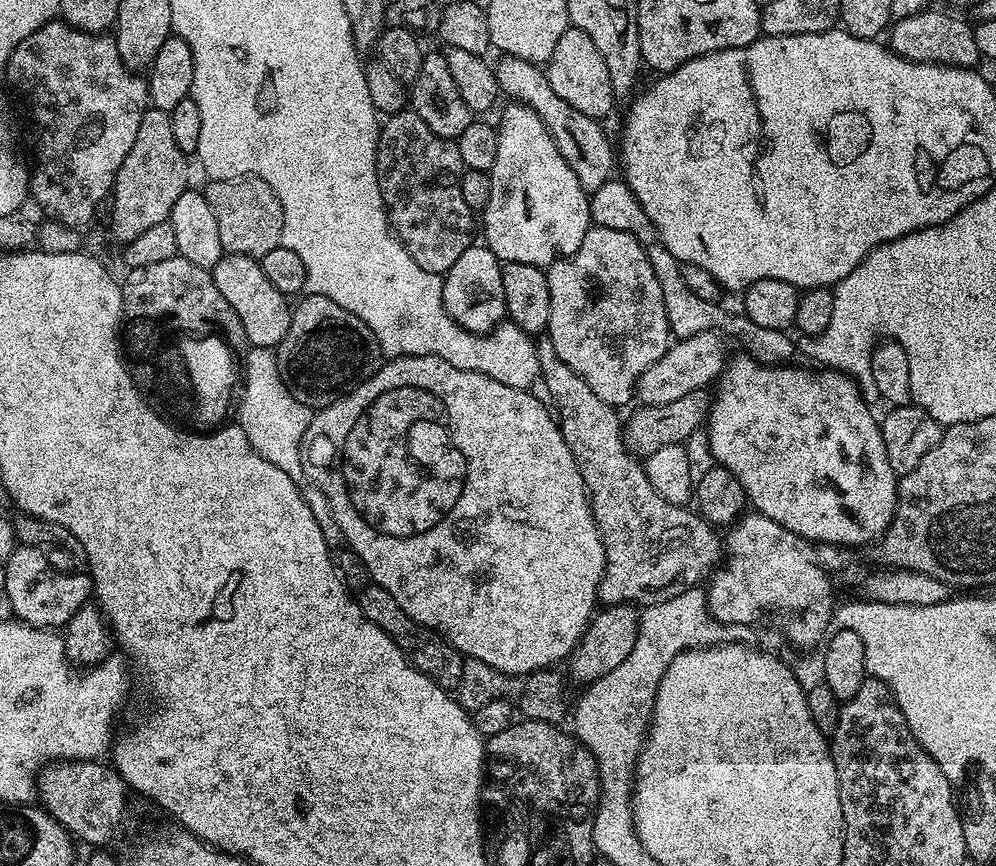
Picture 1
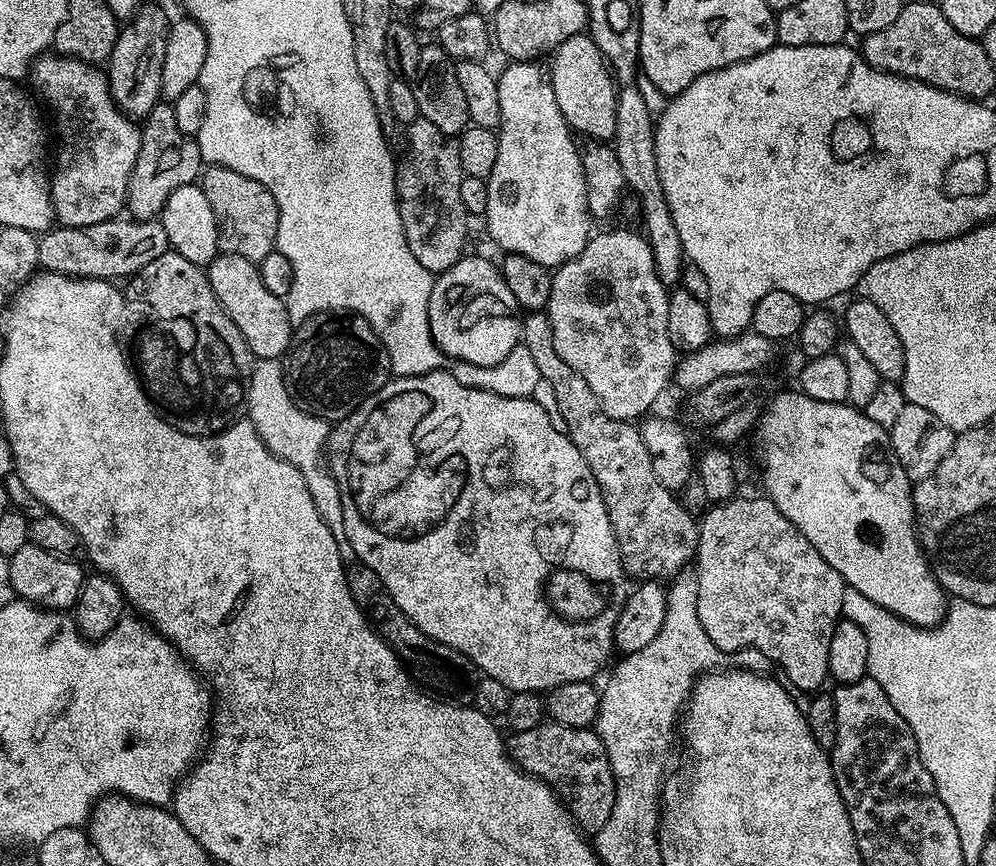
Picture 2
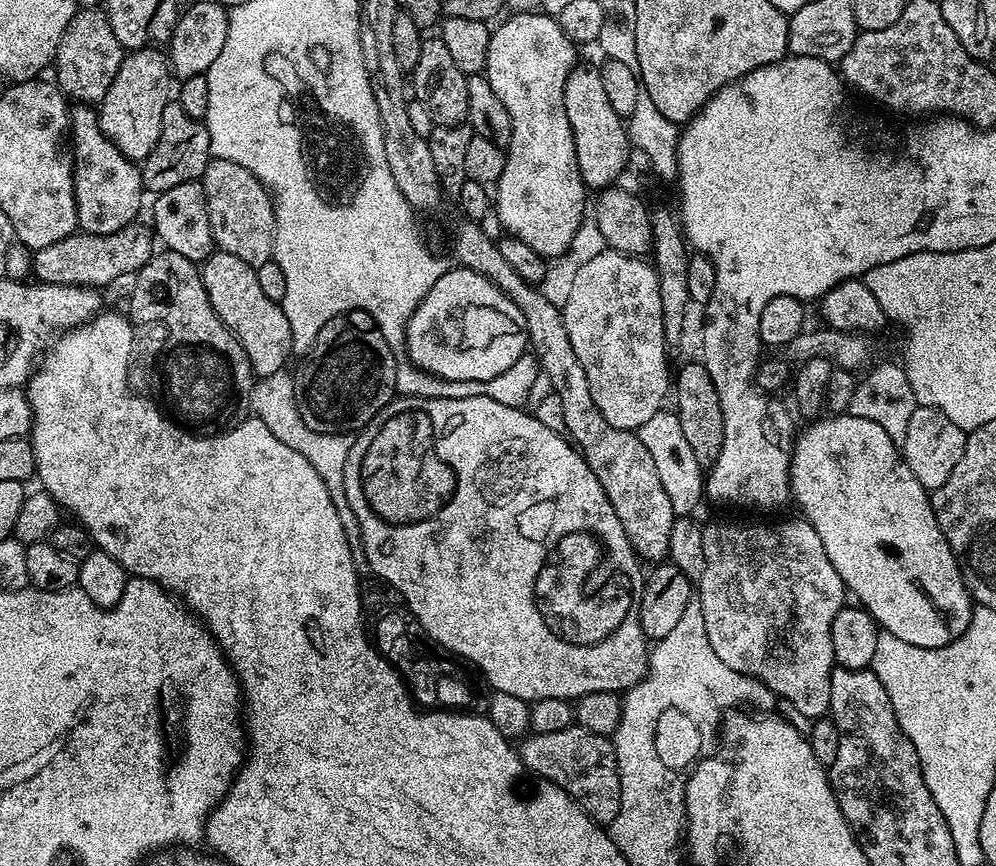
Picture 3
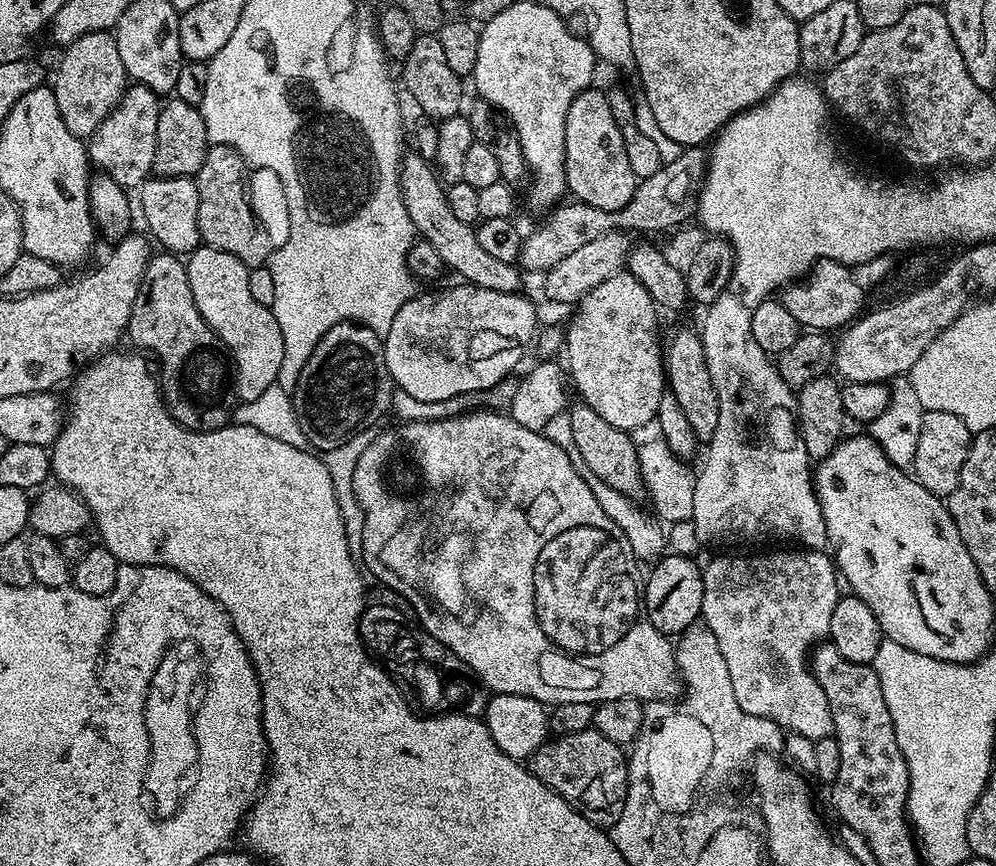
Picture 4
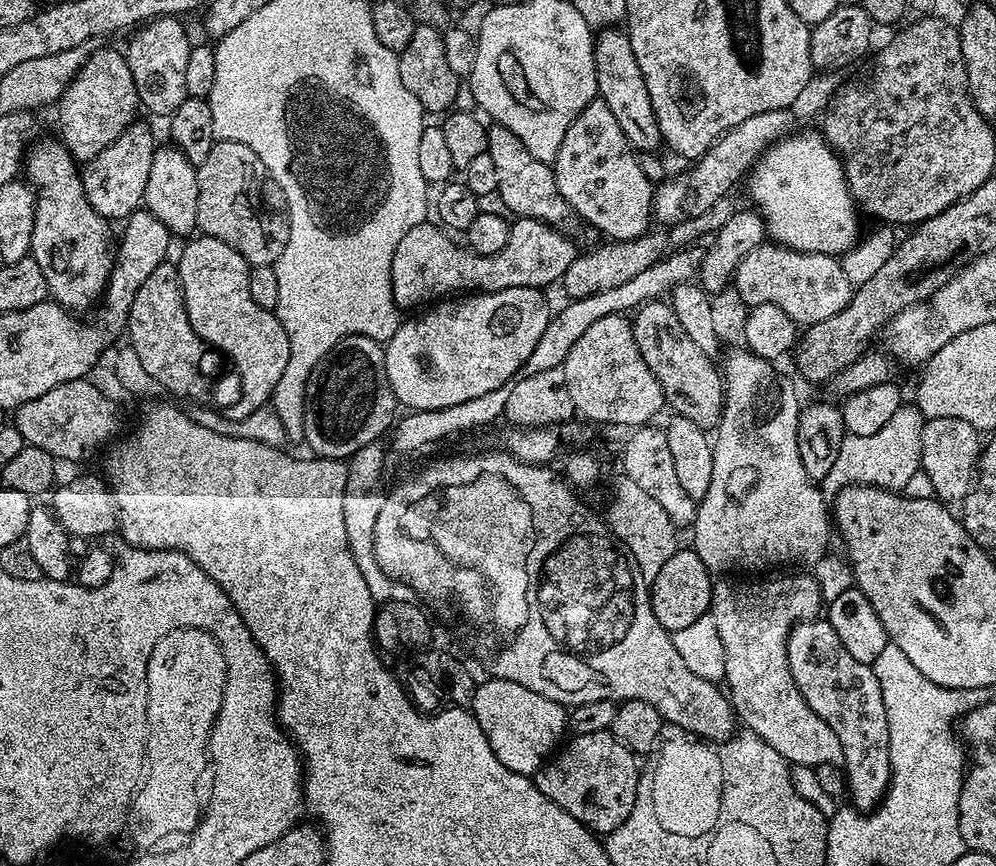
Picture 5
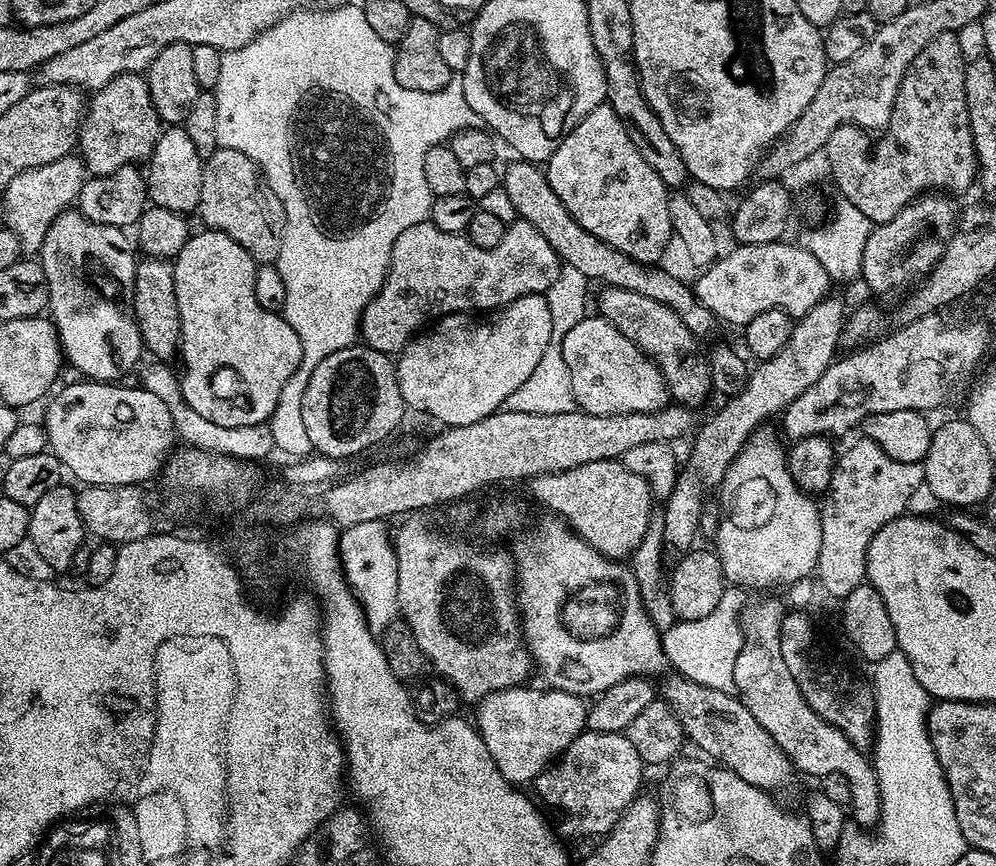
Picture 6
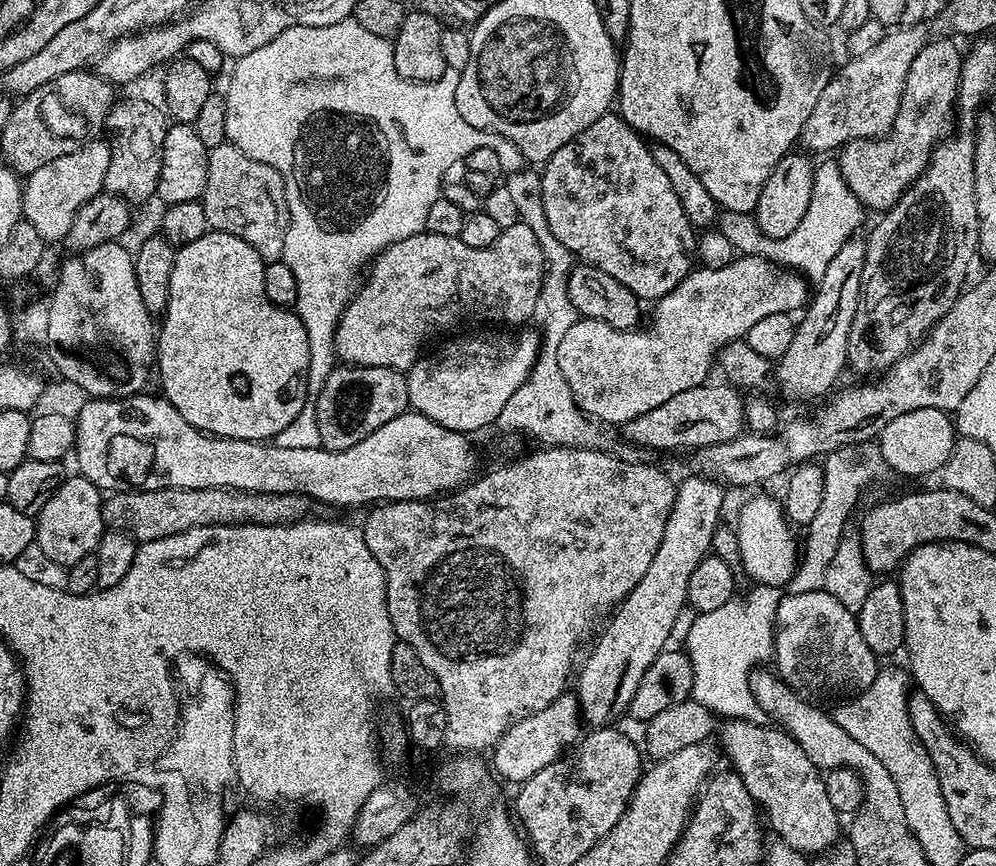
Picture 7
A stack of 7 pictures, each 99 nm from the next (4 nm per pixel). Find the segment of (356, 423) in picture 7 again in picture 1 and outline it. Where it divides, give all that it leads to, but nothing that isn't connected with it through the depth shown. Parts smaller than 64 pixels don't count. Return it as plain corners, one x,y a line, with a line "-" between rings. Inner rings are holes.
311,294
305,295
300,302
300,305
292,308
290,330
286,330
286,338
282,338
274,351
280,377
286,386
307,408
319,410
324,407
325,398
333,395
331,392
335,388
341,388
339,391
344,394
353,392
380,369
386,357
370,326
366,326
366,322
354,314
342,310
338,302

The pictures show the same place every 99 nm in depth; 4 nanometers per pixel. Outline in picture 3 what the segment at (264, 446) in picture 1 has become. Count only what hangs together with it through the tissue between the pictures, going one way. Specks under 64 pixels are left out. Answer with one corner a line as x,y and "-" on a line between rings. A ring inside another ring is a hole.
288,370
259,377
250,388
251,415
258,417
266,425
266,430
270,430
274,438
278,438
278,442
286,442
290,450
298,450
298,454
302,454
302,458
306,458
306,462
310,462
310,466
318,470
318,478
325,483
330,502
334,502
338,510
338,518
342,518
342,530
346,530
350,538
359,537
358,522
354,518
354,510
350,510
346,502
346,490
344,489
346,458
350,454
353,437
347,432
310,430
310,426
302,422
300,411
296,409
296,396
292,392
293,379
293,373

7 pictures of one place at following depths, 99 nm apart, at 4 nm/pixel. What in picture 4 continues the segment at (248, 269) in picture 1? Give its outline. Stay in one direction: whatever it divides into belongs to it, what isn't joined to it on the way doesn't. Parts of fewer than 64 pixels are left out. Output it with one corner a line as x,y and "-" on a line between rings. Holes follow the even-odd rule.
207,246
195,248
187,257
186,267
198,314
202,314
210,330
230,353
239,399
254,402
254,398
259,398
276,383
278,370
282,367
282,330
278,330
272,309
262,306
262,302
250,295
248,267
234,258
234,254
226,254
226,250

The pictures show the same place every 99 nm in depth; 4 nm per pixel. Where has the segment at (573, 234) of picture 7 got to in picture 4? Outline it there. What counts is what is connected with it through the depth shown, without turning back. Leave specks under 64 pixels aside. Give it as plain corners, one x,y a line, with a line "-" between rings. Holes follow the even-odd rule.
589,86
570,102
570,110
566,114
566,182
567,191
572,192
577,201
598,207
606,211
618,211
630,202
638,183
634,171
630,170
629,159
626,158
626,143
623,142
622,130
614,122
610,114
610,105
605,93

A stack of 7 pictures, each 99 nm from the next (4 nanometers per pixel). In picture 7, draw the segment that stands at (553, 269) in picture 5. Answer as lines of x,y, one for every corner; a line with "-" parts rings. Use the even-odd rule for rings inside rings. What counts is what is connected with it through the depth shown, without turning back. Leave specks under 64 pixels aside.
514,222
509,228
508,225
501,227
498,238
494,238
490,246
481,248
466,246
458,236
446,238
446,234
427,230
402,238
402,242
394,242
372,261
362,283
349,300
336,327
336,355
346,364
396,368
407,373
435,336
459,324
527,325
528,319
531,321
535,317
535,302
543,278
542,248
534,231
521,222

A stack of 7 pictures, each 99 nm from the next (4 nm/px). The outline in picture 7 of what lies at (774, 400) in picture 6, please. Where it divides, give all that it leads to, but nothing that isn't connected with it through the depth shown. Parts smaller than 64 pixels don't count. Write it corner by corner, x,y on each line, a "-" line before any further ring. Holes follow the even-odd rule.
853,238
846,242
846,246
842,246
842,250
838,250
830,266
826,266
826,274
822,274
815,285
810,303
799,317
790,347
775,365
775,383
780,383
790,395
800,400
808,400
811,396
827,397
837,387
836,379
843,374
844,368
846,372
850,326
860,301
867,249
863,239
-
688,474
684,481
682,479
679,481
674,506
666,518
666,530
662,534
662,542
658,542
658,551
654,553
654,559
650,562
650,570
642,574
642,582
638,582
638,586
634,586
634,590
630,590
611,613
610,619
603,625
604,633
600,637
599,635
595,637
596,645
593,646
592,653
585,660
581,670
579,667
578,675
575,677
574,693
580,701
583,719
587,723
589,720
592,728
615,725
616,719
629,711
629,704
642,682
642,676
663,652
666,638
669,637
675,622
688,604
690,576
694,574
694,570
698,570
698,562
702,562
712,551
711,539
722,522
720,511
724,508
723,491
725,492
725,489
717,481
704,474

